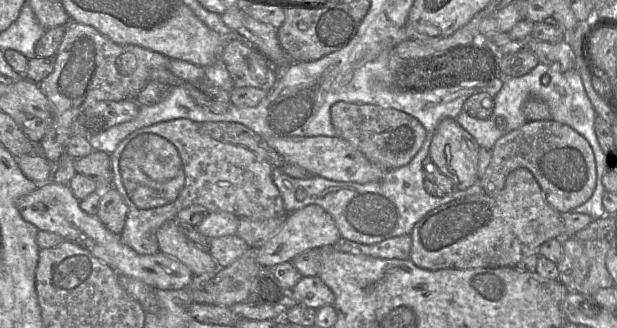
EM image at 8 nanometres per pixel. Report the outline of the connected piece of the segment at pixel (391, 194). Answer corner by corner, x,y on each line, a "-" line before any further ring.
426,133
426,139
413,159
399,168
387,170
377,181
360,184
333,181
319,176
306,179
293,178
280,167
273,167
272,179
283,198
286,213
315,204
325,209
345,239
361,244
376,244
383,240
411,234
414,225
431,210
453,200
483,192
480,180
465,190
456,190
444,197
435,197
424,188
423,160
429,155
434,133

